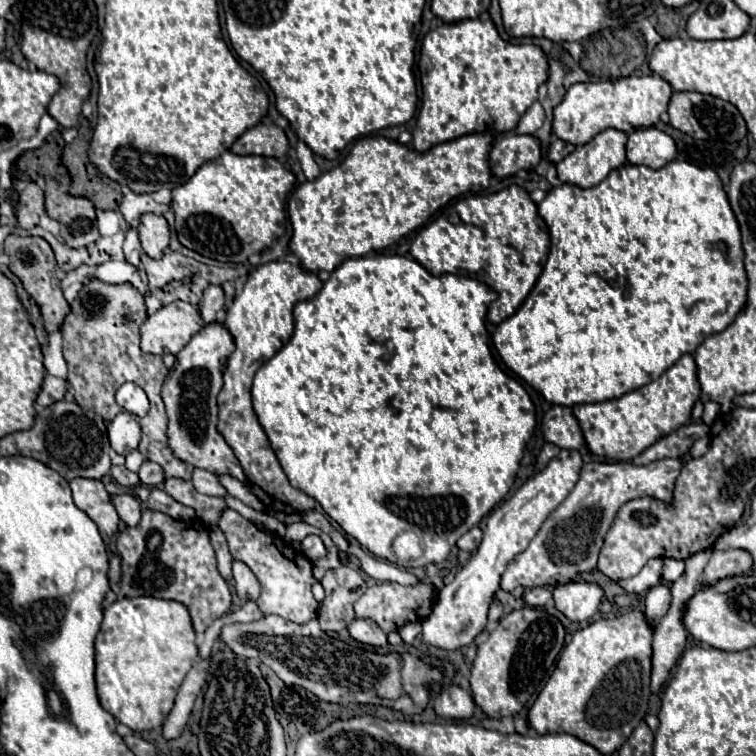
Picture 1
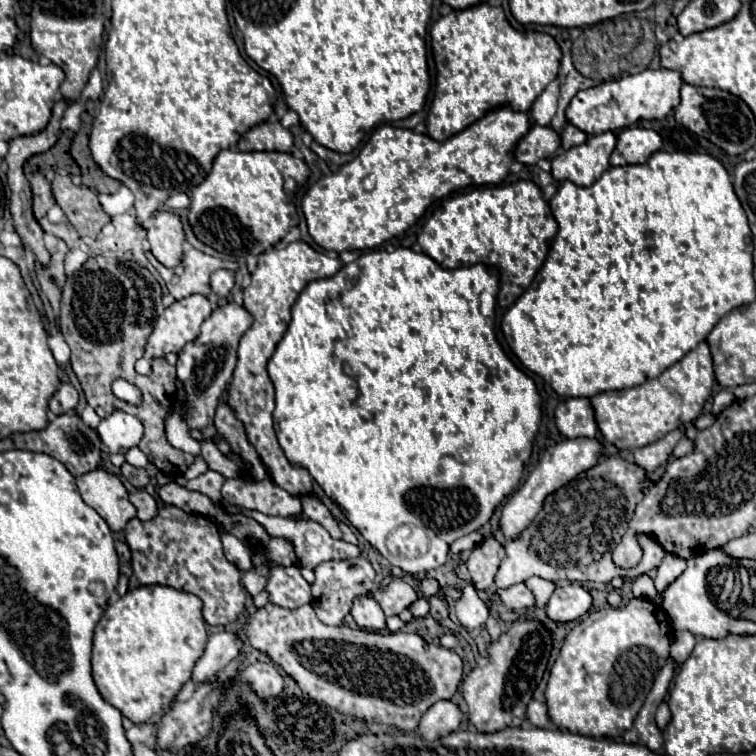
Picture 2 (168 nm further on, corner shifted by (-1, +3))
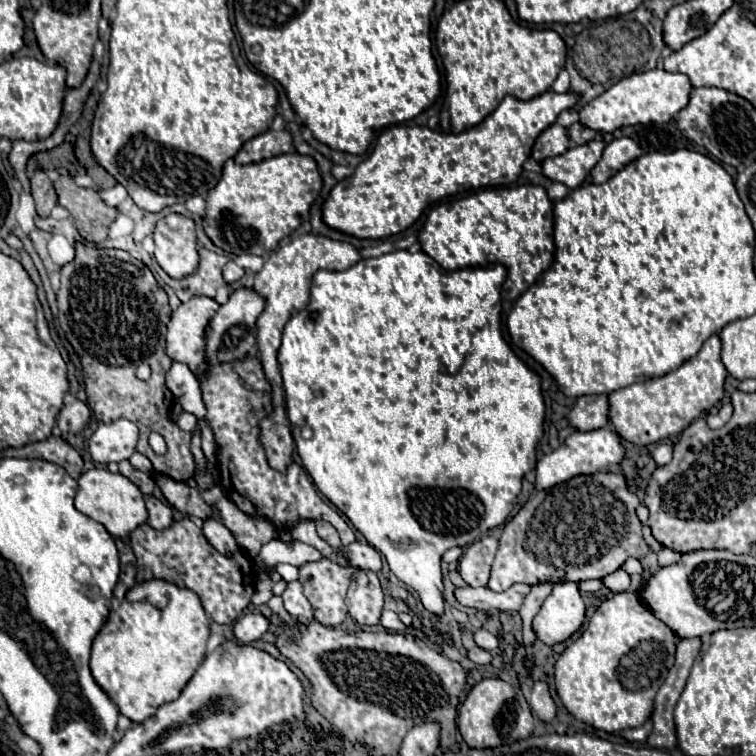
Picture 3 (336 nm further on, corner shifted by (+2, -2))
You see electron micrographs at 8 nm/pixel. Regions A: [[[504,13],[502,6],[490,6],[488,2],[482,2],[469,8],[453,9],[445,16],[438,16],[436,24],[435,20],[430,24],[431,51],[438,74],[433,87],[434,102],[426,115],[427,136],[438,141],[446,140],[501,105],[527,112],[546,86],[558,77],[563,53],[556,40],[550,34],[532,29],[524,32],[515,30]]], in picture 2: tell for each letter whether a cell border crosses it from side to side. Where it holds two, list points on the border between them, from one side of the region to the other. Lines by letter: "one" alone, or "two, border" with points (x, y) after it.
A: one

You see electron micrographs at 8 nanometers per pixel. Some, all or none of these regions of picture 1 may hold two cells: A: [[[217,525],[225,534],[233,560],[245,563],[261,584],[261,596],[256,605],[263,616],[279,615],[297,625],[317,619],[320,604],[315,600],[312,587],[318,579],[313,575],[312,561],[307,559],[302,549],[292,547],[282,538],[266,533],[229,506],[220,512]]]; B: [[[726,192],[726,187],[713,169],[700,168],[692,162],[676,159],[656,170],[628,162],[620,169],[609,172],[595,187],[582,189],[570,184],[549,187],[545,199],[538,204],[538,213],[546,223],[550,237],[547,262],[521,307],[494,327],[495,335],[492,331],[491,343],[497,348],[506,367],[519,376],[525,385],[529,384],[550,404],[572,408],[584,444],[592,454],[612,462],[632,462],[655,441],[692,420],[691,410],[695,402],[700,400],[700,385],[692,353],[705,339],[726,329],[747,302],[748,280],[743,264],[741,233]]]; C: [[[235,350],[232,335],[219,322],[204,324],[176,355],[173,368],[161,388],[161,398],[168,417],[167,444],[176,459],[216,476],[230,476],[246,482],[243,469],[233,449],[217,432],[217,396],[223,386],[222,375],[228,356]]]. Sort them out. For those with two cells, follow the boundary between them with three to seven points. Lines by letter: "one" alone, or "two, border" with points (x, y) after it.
A: one
B: two, border (691, 354), (683, 354), (653, 380), (616, 398), (575, 404), (571, 407)
C: one

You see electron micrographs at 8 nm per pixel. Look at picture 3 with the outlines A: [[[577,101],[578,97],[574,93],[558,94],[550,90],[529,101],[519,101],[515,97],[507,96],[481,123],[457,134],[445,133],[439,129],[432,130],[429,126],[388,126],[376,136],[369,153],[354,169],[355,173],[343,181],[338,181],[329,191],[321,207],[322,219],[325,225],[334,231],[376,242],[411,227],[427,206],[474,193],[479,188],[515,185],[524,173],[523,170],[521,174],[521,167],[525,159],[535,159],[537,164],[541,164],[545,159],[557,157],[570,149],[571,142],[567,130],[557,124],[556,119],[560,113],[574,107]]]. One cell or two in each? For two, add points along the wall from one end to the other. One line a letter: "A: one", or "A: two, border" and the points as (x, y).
A: two, border (556, 123), (547, 126), (534, 139), (530, 149), (530, 158)

